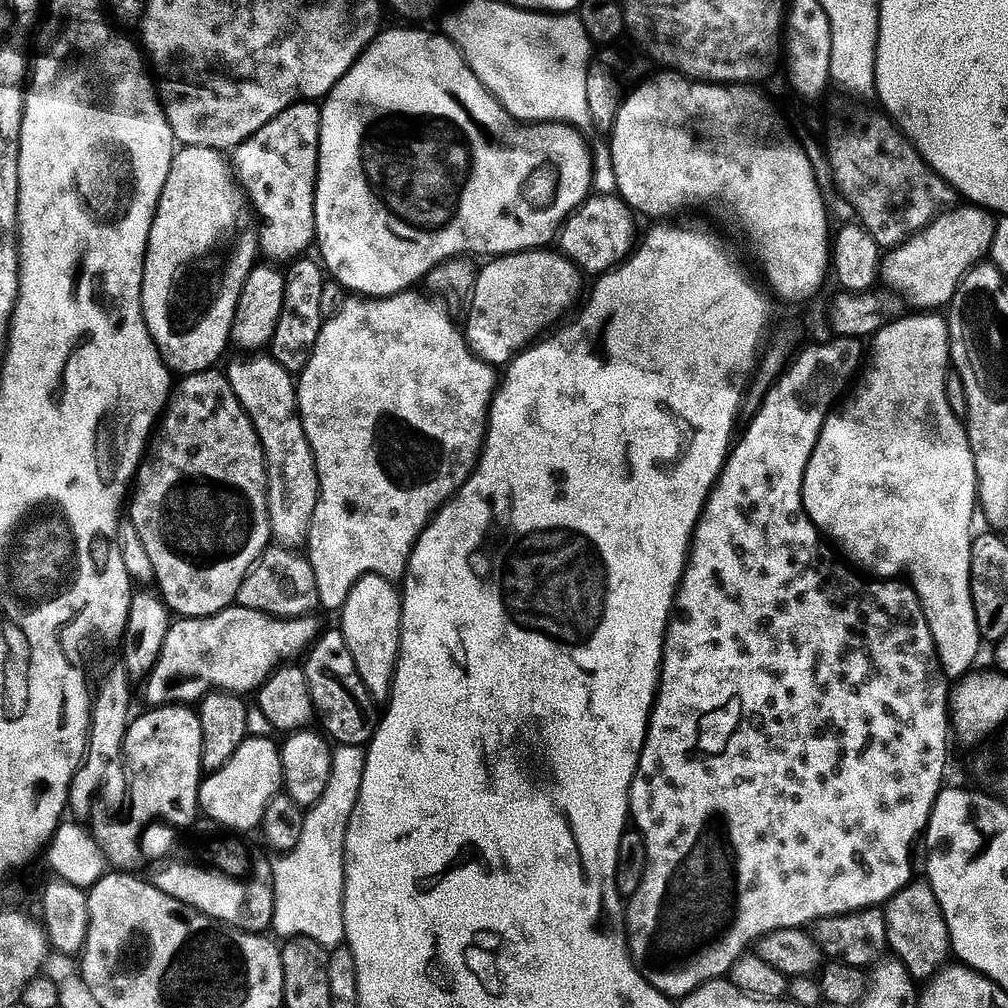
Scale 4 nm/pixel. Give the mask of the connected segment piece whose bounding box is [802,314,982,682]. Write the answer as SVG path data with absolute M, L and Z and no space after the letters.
M905 314L893 319L889 324L877 332L874 337L876 345L870 348L870 360L872 356L872 369L863 373L859 381L860 389L856 397L845 406L844 409L833 411L832 415L822 426L822 434L814 446L814 454L806 466L806 478L802 486L802 498L806 514L819 528L825 537L836 539L835 547L857 569L871 574L876 578L903 578L911 584L912 589L918 594L920 604L924 607L924 613L930 626L930 634L934 638L936 653L940 659L940 666L944 669L945 677L949 681L959 682L977 667L976 659L980 656L982 641L978 630L978 618L974 618L974 602L970 590L970 558L972 557L972 519L978 516L978 489L976 486L976 459L972 453L972 447L968 441L967 427L962 423L961 417L950 410L950 402L946 394L946 382L950 371L950 346L948 345L949 321L944 321L940 314Z

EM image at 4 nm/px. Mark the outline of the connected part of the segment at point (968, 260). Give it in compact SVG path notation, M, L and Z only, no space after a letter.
M961 206L946 210L936 217L934 223L929 228L924 229L918 236L913 236L911 240L893 248L887 253L882 264L882 280L899 295L903 296L909 305L912 304L916 310L944 310L951 300L957 299L956 291L958 286L964 281L964 276L969 270L976 267L991 253L992 243L995 238L997 221L993 213L979 206Z

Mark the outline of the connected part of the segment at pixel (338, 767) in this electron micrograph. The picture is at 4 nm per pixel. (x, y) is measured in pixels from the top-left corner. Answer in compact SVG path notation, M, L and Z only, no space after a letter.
M339 745L332 754L332 777L330 782L326 782L326 794L322 794L313 808L307 809L298 846L271 861L272 893L276 895L272 928L277 937L305 936L329 950L345 943L344 851L365 770L364 748Z

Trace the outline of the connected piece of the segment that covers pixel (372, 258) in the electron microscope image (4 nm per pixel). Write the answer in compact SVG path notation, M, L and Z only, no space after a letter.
M404 26L408 28L392 28L381 31L376 39L368 45L368 49L362 53L354 62L354 66L350 71L339 80L339 82L328 93L326 99L323 101L320 113L322 114L322 130L320 131L320 169L318 170L318 182L316 183L316 238L314 241L315 247L320 247L318 253L319 259L322 261L323 267L326 269L327 275L332 276L341 284L342 287L348 291L348 294L355 294L360 298L379 298L382 296L397 296L400 292L409 291L420 279L427 277L429 274L436 271L437 268L447 265L449 262L457 258L476 258L472 256L484 256L483 258L495 258L499 256L510 255L514 252L526 252L529 249L539 249L544 239L553 232L557 227L556 212L552 207L556 204L556 168L560 171L560 180L564 184L572 184L575 180L584 180L593 175L594 160L588 152L584 149L583 135L572 134L576 136L567 136L564 130L549 131L544 126L525 126L521 121L515 120L511 114L503 108L501 104L491 96L486 90L486 86L482 86L482 82L474 74L474 70L470 70L470 66L466 62L466 58L460 53L460 49L452 43L447 35L435 36L432 32L419 32L419 27Z

